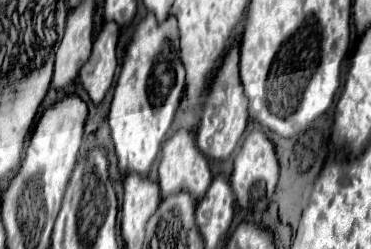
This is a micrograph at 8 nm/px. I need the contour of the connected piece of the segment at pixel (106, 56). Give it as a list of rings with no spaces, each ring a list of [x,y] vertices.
[[[109,21],[103,23],[101,31],[95,37],[91,57],[83,65],[83,71],[79,71],[79,79],[95,105],[101,103],[115,77],[117,37],[119,37],[119,27]]]

